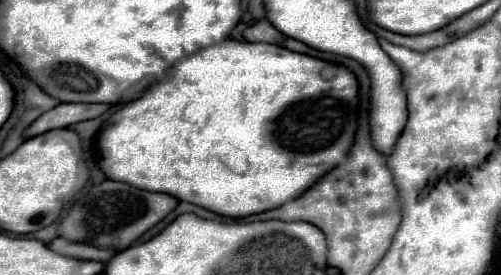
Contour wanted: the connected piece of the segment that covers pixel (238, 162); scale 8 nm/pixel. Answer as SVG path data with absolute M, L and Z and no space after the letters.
M224 40L216 46L204 48L192 56L182 58L178 64L174 64L168 70L168 78L154 88L150 88L140 100L128 104L122 108L112 124L104 124L100 132L100 150L102 150L102 162L100 168L106 172L108 178L128 182L136 188L148 190L148 192L164 192L170 194L182 202L192 202L196 206L202 206L210 212L232 216L232 218L244 218L252 214L266 212L270 208L280 208L288 204L288 200L296 200L296 196L302 196L316 180L326 176L344 156L348 156L348 148L352 148L354 134L358 130L358 108L360 108L360 96L358 96L358 80L356 76L340 64L332 64L320 58L312 58L306 54L292 52L288 48L272 46L272 44L254 44L254 42L238 42L238 40Z

